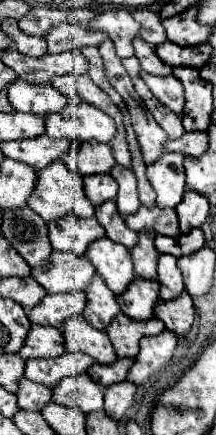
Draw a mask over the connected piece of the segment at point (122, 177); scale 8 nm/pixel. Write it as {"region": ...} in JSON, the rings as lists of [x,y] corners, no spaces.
{"region":[[[115,165],[109,175],[119,183],[119,193],[117,193],[117,207],[119,213],[125,217],[127,213],[135,213],[139,209],[139,199],[137,199],[137,181],[131,169],[123,165]]]}

